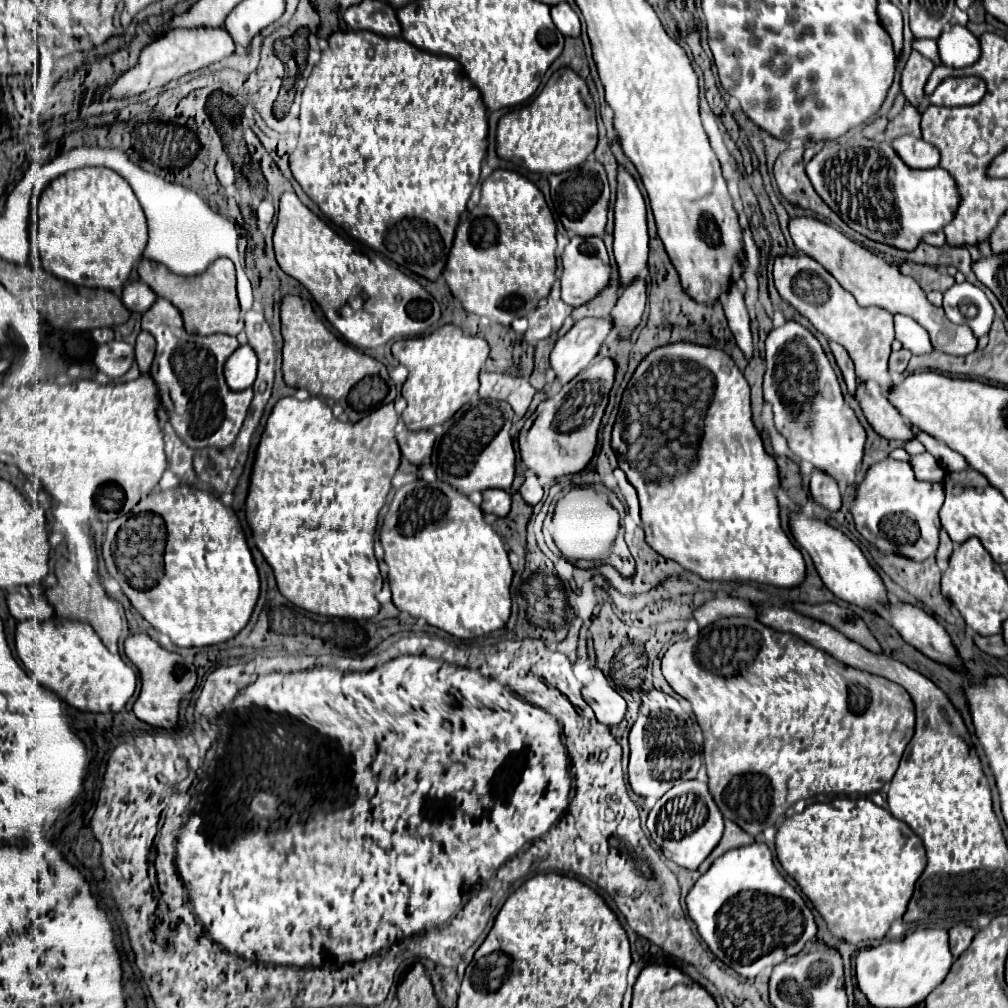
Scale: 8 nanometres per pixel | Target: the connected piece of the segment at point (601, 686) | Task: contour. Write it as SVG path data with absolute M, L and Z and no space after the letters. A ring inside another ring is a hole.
M596 670L594 680L582 688L582 696L594 710L596 720L608 728L618 726L628 712L624 696L610 686L610 682L600 670Z

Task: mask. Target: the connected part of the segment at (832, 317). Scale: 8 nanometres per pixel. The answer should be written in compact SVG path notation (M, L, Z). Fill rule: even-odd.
M806 254L776 256L774 284L778 294L802 316L806 316L820 334L824 334L828 340L836 340L848 350L856 366L858 378L876 380L886 391L893 387L893 381L888 374L888 358L878 356L878 352L886 352L890 356L890 344L894 340L894 322L890 312L874 306L860 306L854 296L846 292L828 270L824 270L816 260Z

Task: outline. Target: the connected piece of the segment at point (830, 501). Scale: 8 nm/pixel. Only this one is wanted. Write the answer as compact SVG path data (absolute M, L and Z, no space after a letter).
M816 470L812 474L810 480L810 494L814 498L816 504L820 504L822 508L830 510L830 512L838 512L840 510L840 490L836 480L832 480L830 476L824 476L824 472Z

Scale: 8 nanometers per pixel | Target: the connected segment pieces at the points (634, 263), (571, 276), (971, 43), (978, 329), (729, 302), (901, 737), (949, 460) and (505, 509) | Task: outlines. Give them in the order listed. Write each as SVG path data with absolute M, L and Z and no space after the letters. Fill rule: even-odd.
M618 164L618 188L616 188L616 204L614 204L614 258L620 272L622 286L642 276L648 260L648 232L646 232L646 208L640 188L632 174Z
M574 236L570 240L570 244L566 246L564 254L562 254L562 300L574 308L594 300L602 290L608 288L610 284L610 274L612 274L612 266L610 266L610 258L604 246L604 240L598 236L590 236L590 238L580 238Z
M953 25L937 40L940 59L953 68L966 68L980 56L978 38L961 25Z
M970 282L954 284L944 292L944 312L954 324L970 326L976 338L986 336L994 320L994 306L986 294Z
M732 284L732 288L728 290L728 296L722 300L726 318L728 318L728 326L734 334L736 346L744 352L746 360L752 360L754 354L754 342L752 342L752 332L750 332L750 318L748 318L748 310L744 304L742 294L738 292L736 284Z
M722 618L722 620L714 622L712 626L708 626L706 630L702 630L696 638L674 642L662 658L662 674L668 680L668 684L674 688L674 692L692 704L692 710L694 710L696 720L698 720L702 734L704 734L704 758L706 758L704 764L708 768L710 792L712 792L722 816L726 820L736 822L744 832L748 832L752 836L758 836L766 828L774 826L778 822L778 818L784 816L786 810L792 808L798 800L812 798L816 794L840 794L840 792L844 792L844 794L872 794L872 792L880 792L896 774L898 762L904 754L904 748L908 746L908 742L914 736L916 710L914 710L914 702L912 702L910 694L902 686L898 686L886 678L874 676L870 672L862 672L862 670L850 668L846 664L840 664L836 658L814 648L812 644L804 642L802 638L798 638L794 634L772 630L772 628L764 626L762 622L750 620L750 618Z
M914 428L914 430L916 430L916 432L914 432L914 434L916 434L916 440L920 440L920 442L926 446L926 450L928 450L948 472L962 472L962 470L968 470L968 468L970 468L968 462L966 462L958 452L950 450L944 442L932 438L930 434L926 434L926 432L918 430L918 428Z
M486 490L482 500L482 510L486 514L492 512L496 516L506 516L510 512L510 502L512 496L506 490Z

